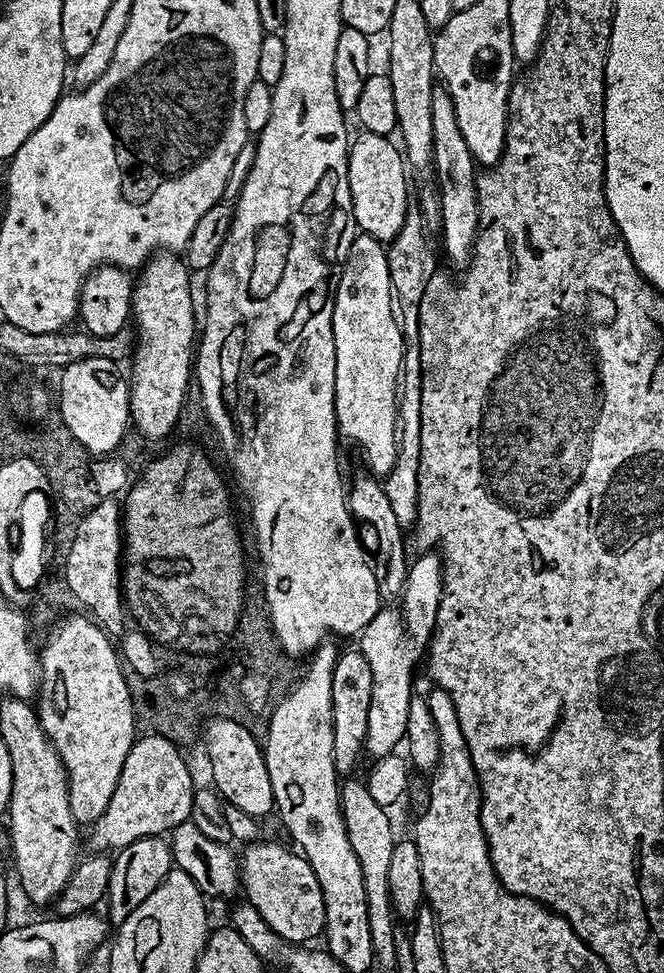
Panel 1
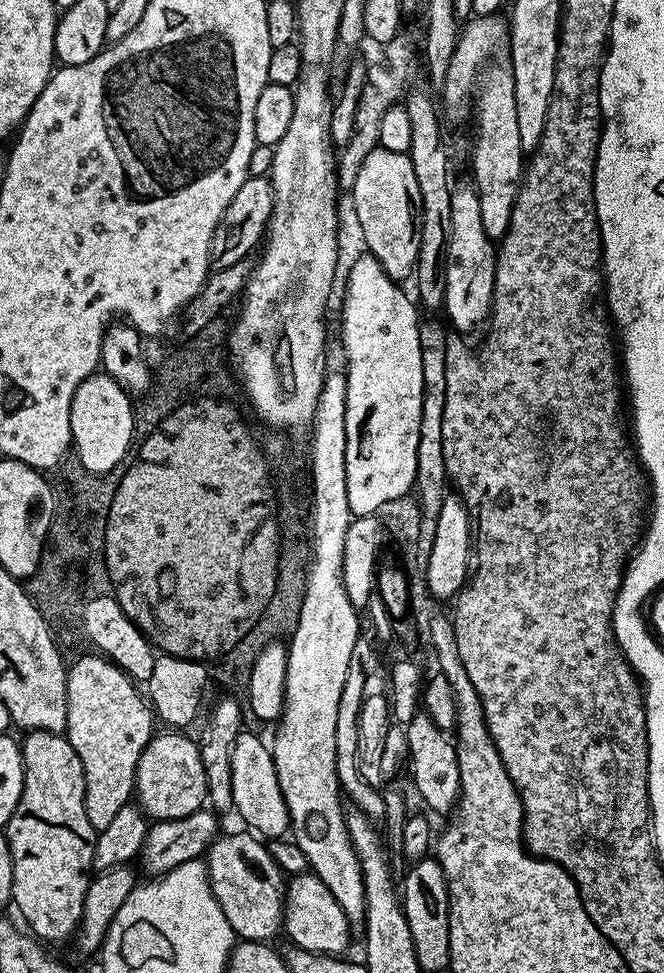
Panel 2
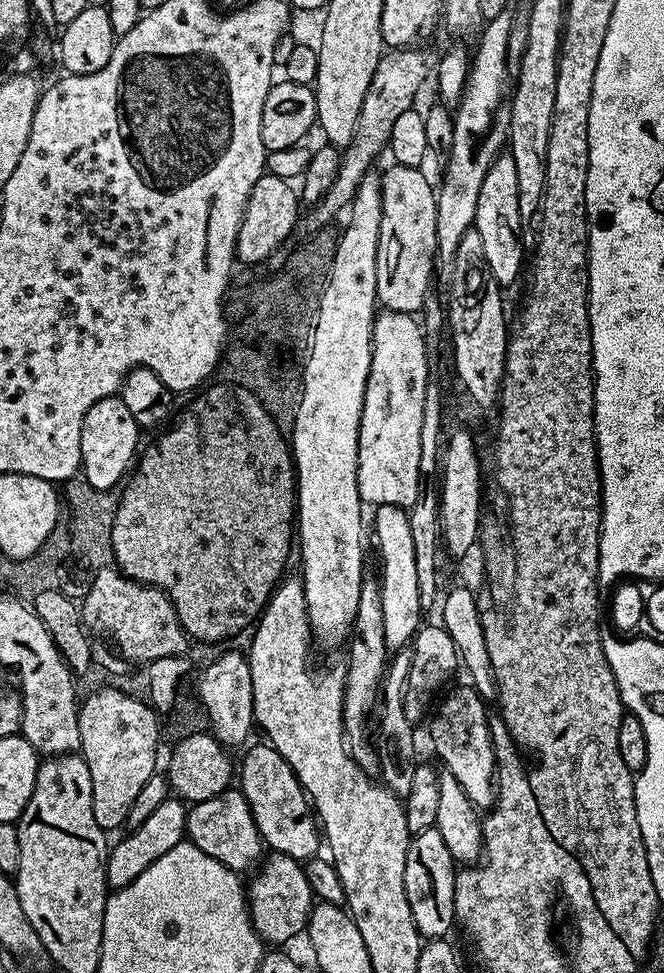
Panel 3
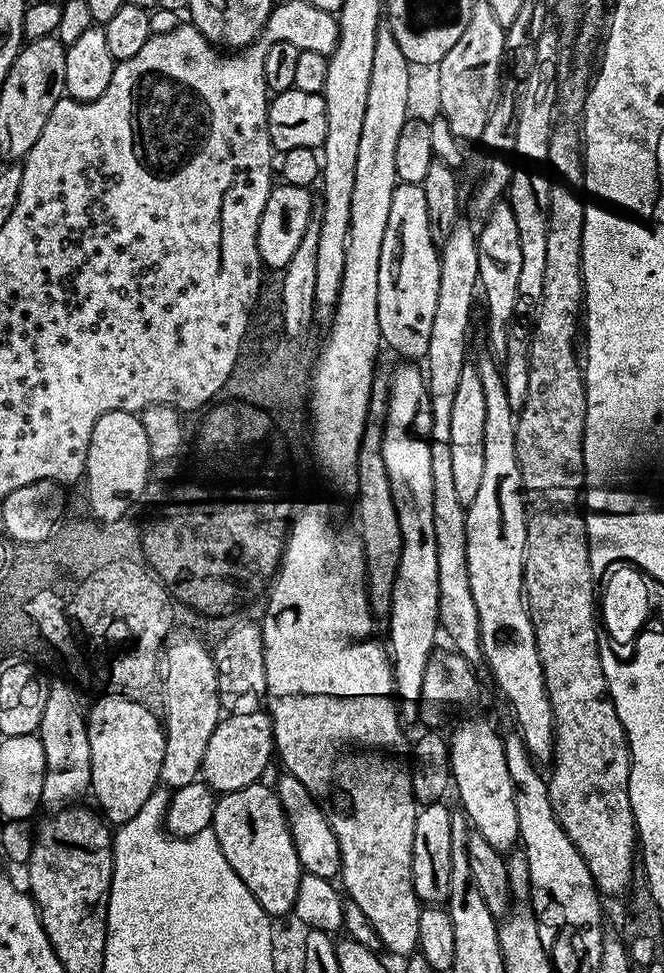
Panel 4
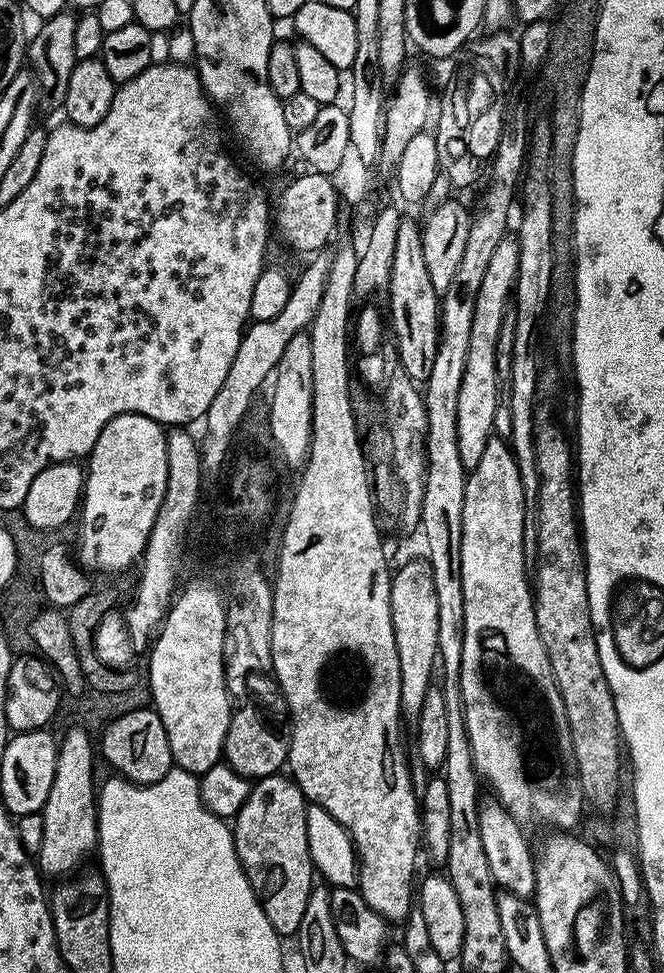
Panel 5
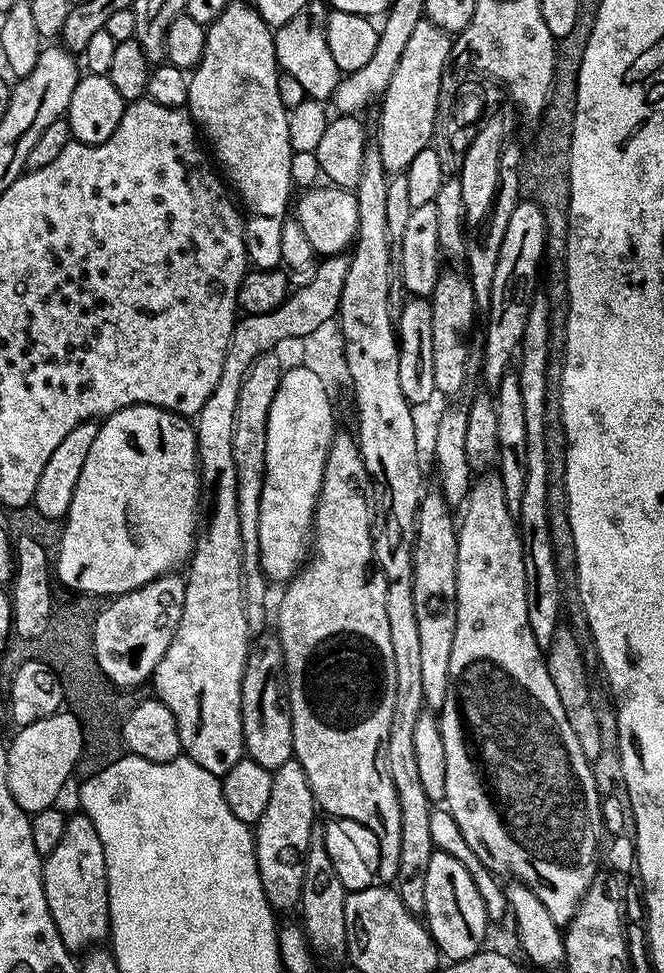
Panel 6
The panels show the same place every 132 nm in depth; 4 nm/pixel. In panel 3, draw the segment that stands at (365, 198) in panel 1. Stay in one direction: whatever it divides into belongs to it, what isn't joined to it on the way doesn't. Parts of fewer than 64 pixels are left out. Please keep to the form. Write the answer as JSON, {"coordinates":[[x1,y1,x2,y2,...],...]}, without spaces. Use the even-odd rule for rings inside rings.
{"coordinates":[[393,163,392,168,388,168,382,172,380,176,380,185,382,186,382,216,381,226,378,230,378,258,376,259,376,298,377,301,389,312,406,312,416,314,421,311,424,305,424,300,430,295,432,280,434,284,434,265,436,259,436,192,434,184,427,175,420,172,419,168,411,168,410,166,402,166,398,163]]}

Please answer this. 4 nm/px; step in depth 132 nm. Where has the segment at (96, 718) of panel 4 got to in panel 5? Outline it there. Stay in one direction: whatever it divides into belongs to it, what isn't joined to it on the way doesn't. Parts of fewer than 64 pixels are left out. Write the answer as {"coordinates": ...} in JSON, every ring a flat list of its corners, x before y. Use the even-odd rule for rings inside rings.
{"coordinates":[[151,707,136,708,111,721,103,729,104,756,112,768,117,768,123,779,133,784,153,784,168,772,172,771,172,755,170,742,166,738,166,730,162,726,160,716]]}

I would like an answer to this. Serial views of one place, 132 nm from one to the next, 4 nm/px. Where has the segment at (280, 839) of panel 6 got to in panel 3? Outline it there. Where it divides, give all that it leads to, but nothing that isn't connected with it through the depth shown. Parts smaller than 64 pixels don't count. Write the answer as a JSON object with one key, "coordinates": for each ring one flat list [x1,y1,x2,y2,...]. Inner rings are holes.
{"coordinates":[[229,790,221,796,206,798,191,805,188,810,186,836,190,843,202,850,202,854,218,858,218,862,222,862,237,874,244,874,247,868,255,869,266,852,264,839,261,838,258,826,254,822,254,814,246,802,244,793,239,790]]}

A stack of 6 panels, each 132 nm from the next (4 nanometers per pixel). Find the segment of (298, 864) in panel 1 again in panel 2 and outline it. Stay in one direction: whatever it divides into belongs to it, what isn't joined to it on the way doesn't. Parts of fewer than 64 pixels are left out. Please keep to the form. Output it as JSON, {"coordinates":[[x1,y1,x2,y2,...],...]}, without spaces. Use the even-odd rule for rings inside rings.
{"coordinates":[[311,871,293,875,287,881,284,890,284,923,283,931,293,945,304,951,319,952,322,955,339,957,348,948,348,931,350,925,342,906,334,894,330,894,330,886,322,882]]}

